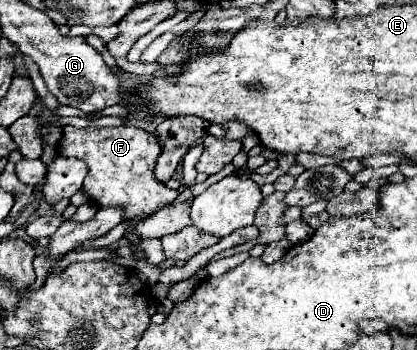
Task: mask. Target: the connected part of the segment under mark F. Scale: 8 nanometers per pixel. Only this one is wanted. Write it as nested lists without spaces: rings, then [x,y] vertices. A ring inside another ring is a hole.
[[[66,125],[58,143],[58,153],[66,157],[78,157],[88,165],[84,189],[90,193],[92,203],[100,207],[122,205],[126,207],[126,219],[132,219],[142,213],[152,215],[158,207],[164,207],[178,197],[178,191],[166,189],[154,177],[154,167],[160,151],[160,143],[152,133],[126,125],[102,129],[78,129]]]

